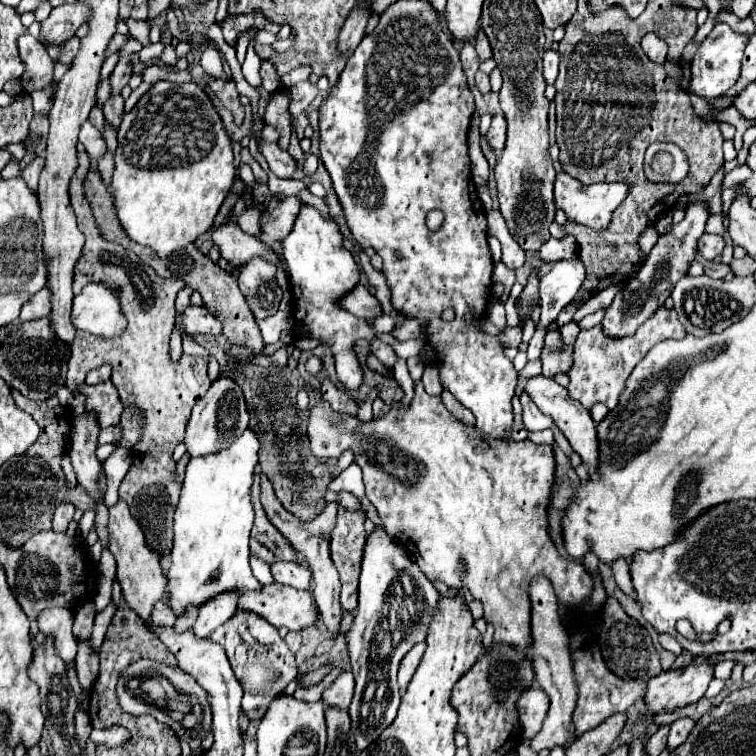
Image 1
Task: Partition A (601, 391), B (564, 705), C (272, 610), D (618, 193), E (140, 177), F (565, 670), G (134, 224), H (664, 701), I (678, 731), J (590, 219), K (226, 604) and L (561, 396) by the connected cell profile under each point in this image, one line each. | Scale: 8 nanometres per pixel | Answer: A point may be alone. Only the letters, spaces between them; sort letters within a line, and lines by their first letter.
A
B F
C
D J
E G
H
I
K
L

